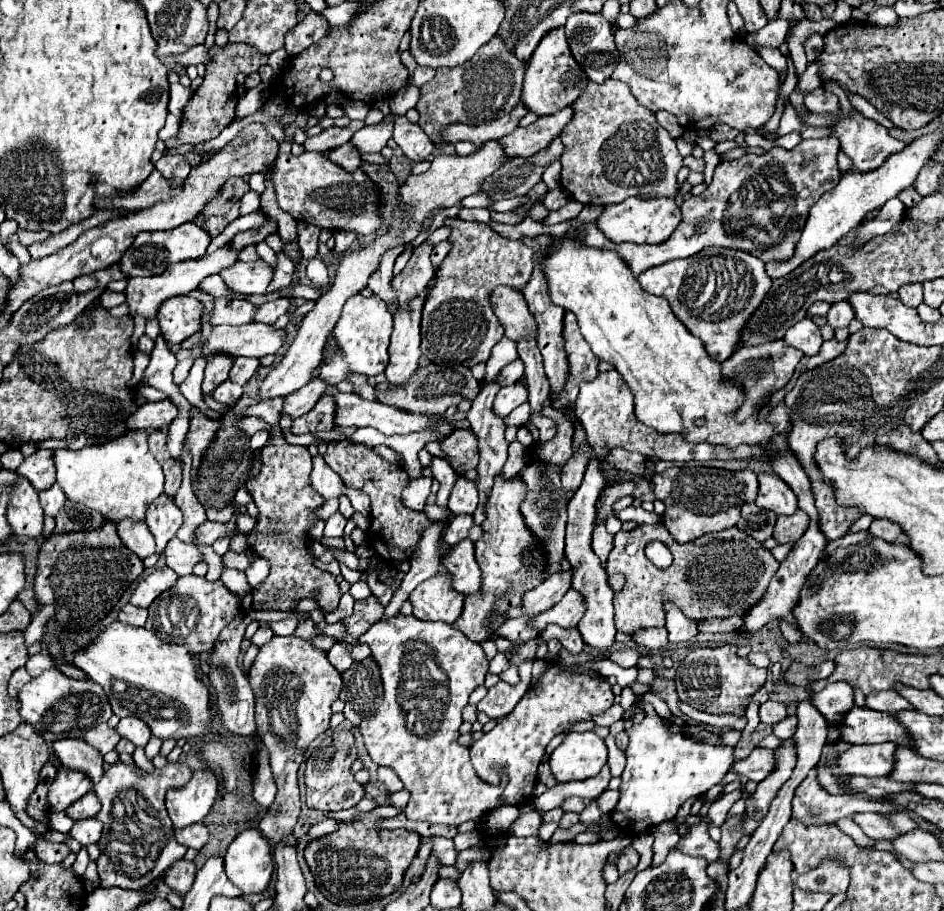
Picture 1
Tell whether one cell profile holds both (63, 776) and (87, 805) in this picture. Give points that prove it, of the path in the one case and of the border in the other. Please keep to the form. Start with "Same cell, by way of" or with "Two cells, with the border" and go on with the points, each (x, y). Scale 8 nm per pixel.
Two cells, with the border (65, 811), (70, 804), (73, 804), (92, 790)

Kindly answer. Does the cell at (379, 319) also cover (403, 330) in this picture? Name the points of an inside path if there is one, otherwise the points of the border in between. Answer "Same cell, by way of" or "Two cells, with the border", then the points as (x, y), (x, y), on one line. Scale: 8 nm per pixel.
Two cells, with the border (384, 373), (386, 371), (386, 368), (389, 366), (390, 361), (388, 348), (390, 345), (390, 338), (393, 332), (393, 317)

